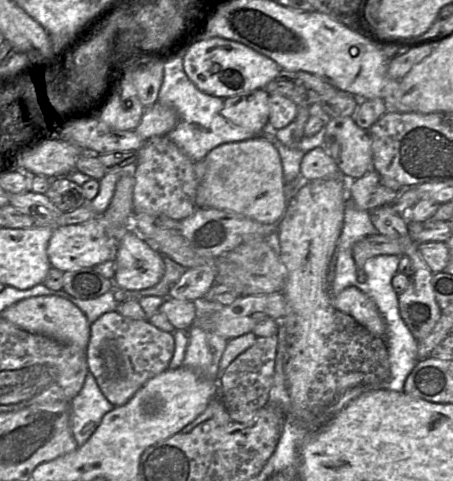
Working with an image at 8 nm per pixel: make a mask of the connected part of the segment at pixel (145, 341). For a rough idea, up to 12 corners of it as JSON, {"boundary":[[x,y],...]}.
{"boundary":[[107,312],[88,370],[114,406],[169,369],[174,336]]}

